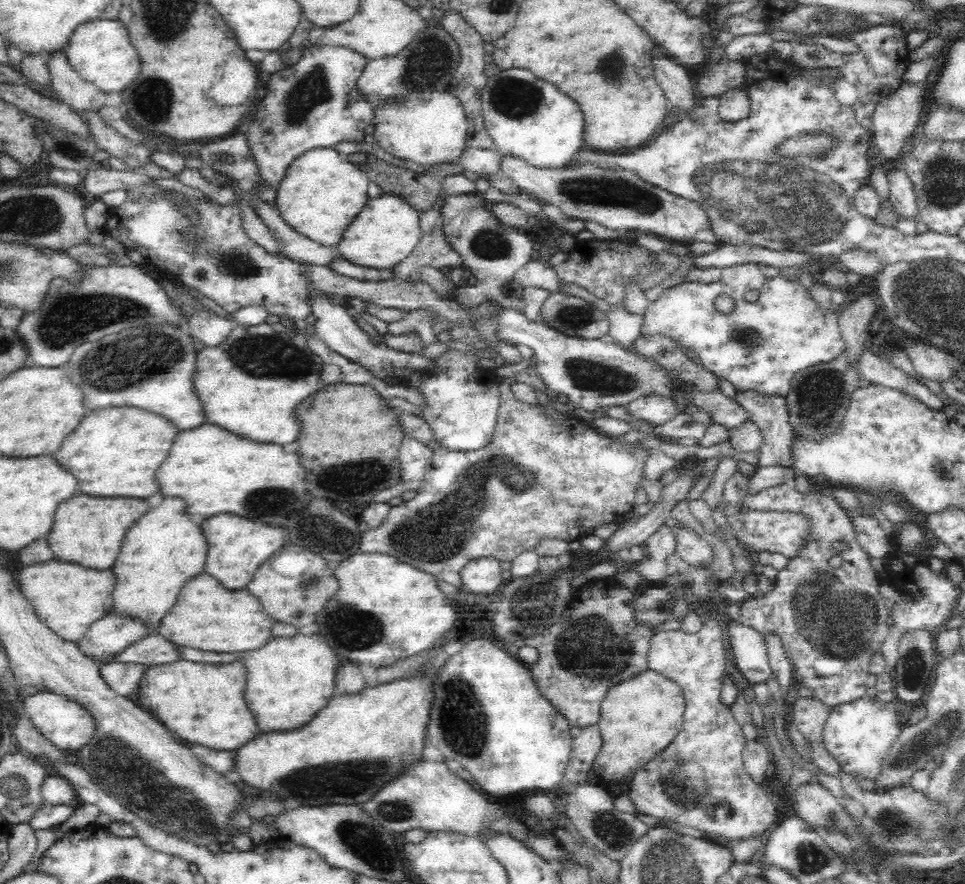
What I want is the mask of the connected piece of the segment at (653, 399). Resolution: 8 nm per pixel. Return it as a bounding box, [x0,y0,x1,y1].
[626,395,676,426]

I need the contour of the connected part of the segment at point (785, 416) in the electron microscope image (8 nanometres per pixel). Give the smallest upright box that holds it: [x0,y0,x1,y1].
[735,390,793,467]

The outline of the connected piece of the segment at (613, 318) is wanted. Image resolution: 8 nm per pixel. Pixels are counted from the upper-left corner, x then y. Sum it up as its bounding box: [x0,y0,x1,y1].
[605,300,646,351]

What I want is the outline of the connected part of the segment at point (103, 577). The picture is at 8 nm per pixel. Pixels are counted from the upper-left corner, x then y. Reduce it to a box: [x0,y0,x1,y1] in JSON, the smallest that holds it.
[17,558,115,643]

